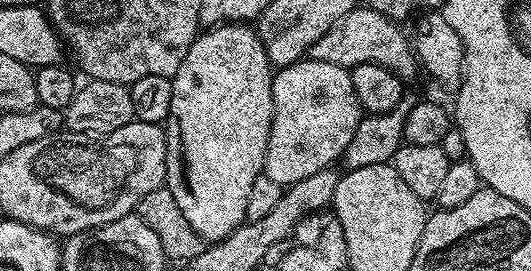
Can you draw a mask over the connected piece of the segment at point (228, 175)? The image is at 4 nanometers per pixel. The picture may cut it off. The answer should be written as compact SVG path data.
M227 22L199 31L198 37L192 42L192 46L184 58L184 62L180 62L180 70L176 70L176 74L171 79L170 115L164 121L166 130L166 183L164 186L172 194L172 198L176 198L176 206L180 206L184 218L188 218L188 226L192 226L192 230L196 230L196 234L200 234L202 239L207 242L228 239L246 220L248 193L252 190L252 182L256 182L256 178L263 175L266 167L266 151L268 150L268 138L274 113L272 106L273 81L274 72L266 48L260 42L257 31L246 22Z

